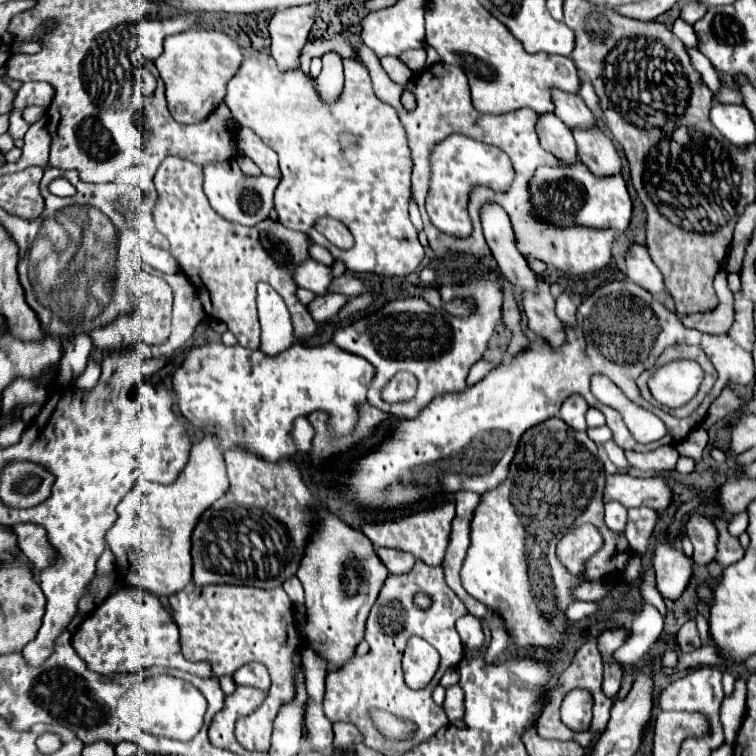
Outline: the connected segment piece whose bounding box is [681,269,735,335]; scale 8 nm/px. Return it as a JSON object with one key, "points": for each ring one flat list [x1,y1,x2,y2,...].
{"points":[[725,269,716,274,714,288,719,296,719,307,715,307,711,313,693,313,681,317,681,321,689,329,697,329,709,335,727,335,729,333,727,329,731,329,731,323,735,321,735,311,733,311,733,293,727,289]]}

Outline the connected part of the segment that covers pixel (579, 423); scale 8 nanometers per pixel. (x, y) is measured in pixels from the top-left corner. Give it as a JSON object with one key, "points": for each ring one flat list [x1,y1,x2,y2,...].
{"points":[[571,395,571,397,563,403,559,417,561,417,569,427,573,427,575,431,587,431,587,423,585,423,585,413,587,413,587,409,589,409,589,405,587,405,587,401,583,401,583,397]]}

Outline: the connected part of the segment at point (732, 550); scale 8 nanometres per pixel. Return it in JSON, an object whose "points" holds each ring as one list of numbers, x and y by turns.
{"points":[[713,517,713,523,715,523,717,529,719,529,719,543,717,543,719,553,717,553,715,561,719,561,723,567,737,563,737,561,743,557,745,551,743,551,743,547,739,545,739,539,735,539,735,537,729,535,729,531,727,531,727,523,729,523,729,521,727,521,725,517]]}

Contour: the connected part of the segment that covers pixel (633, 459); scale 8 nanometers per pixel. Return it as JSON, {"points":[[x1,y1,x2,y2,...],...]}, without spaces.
{"points":[[659,447,651,453,633,453,627,451,627,459,633,467,641,471,673,471,679,459,675,447]]}

